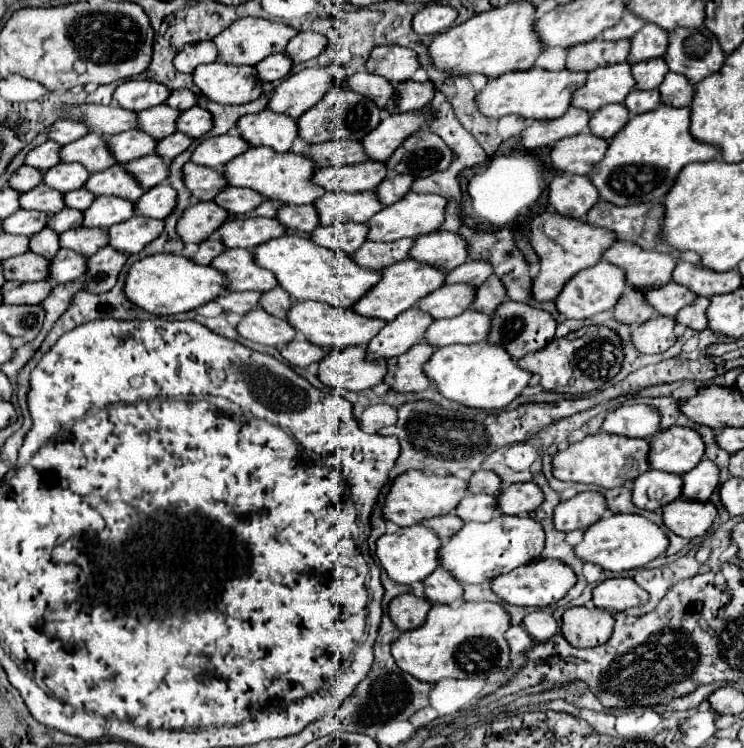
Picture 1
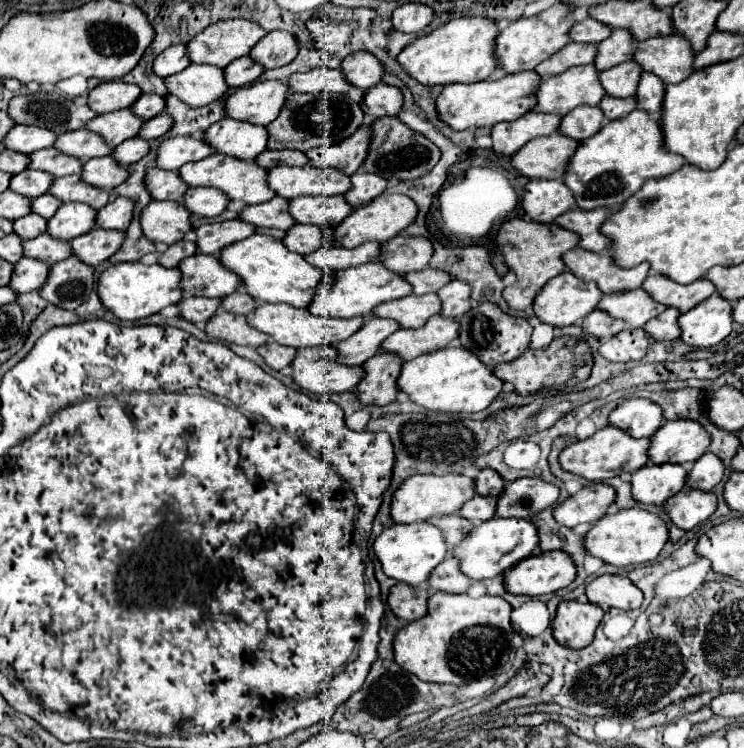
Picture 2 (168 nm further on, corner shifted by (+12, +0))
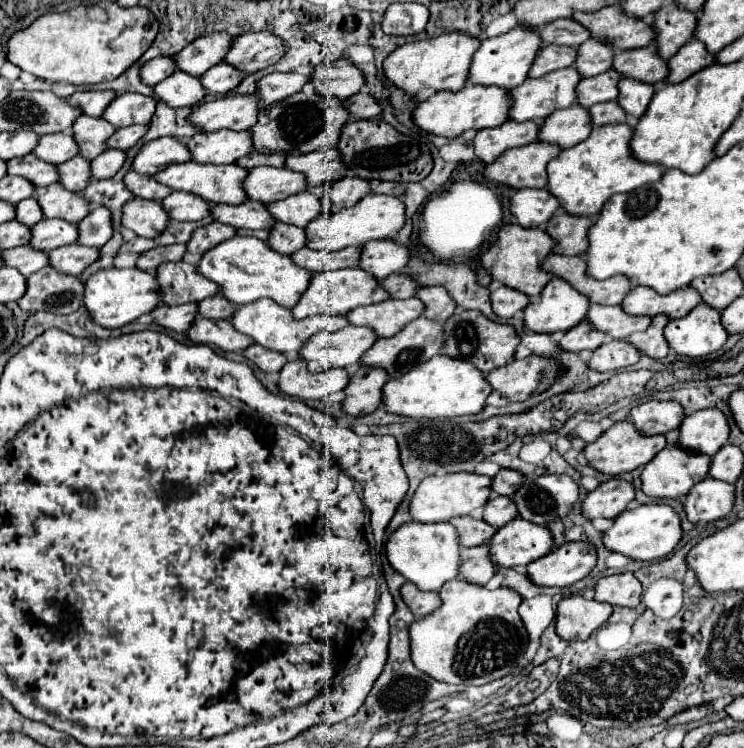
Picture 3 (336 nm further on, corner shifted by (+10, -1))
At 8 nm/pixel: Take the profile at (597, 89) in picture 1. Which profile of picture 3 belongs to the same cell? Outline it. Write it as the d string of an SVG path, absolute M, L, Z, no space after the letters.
M576 67L558 69L546 77L526 79L520 87L512 89L514 107L510 119L514 121L538 121L552 115L556 109L566 109L578 101L576 85L582 75Z

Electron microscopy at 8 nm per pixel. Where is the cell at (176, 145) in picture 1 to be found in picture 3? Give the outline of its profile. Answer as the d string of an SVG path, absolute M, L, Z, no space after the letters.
M106 149L106 153L98 155L92 161L92 177L94 179L108 179L120 171L126 161L126 151L122 149Z

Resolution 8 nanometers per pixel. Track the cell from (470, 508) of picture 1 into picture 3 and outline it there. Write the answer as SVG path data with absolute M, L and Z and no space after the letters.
M490 497L484 505L484 521L494 529L500 529L516 515L518 513L514 513L514 503L510 501L510 497Z

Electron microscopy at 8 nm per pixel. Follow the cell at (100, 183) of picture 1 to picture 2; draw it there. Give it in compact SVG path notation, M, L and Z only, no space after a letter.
M64 176L56 178L52 182L52 188L48 188L48 194L56 196L62 204L66 202L84 202L92 208L102 208L108 204L108 192L102 192L100 188L94 188L90 184L84 184L80 176Z

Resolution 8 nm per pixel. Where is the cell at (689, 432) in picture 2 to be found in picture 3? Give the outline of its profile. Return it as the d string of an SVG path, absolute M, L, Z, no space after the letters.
M702 409L684 417L678 427L676 445L712 457L728 441L728 421L726 415L718 409Z

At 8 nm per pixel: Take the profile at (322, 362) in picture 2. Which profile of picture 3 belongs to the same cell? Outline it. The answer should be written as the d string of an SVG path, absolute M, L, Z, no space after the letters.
M302 359L288 361L278 379L278 387L282 393L298 399L324 399L340 389L344 389L350 381L350 373L346 369L328 369L322 373L310 373Z

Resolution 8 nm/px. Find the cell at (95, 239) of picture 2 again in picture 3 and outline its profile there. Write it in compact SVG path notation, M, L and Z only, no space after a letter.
M78 243L50 251L50 265L70 275L80 275L88 265L92 265L98 259L100 259L100 249L92 249Z

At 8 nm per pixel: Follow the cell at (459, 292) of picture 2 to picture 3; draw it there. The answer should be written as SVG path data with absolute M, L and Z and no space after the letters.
M436 285L436 287L422 287L416 293L416 297L424 301L424 305L426 305L426 315L424 317L428 317L428 319L444 323L456 311L456 301L440 285Z

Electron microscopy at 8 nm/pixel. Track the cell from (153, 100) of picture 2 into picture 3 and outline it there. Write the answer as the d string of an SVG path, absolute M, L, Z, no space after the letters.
M122 93L116 97L114 103L106 109L102 119L114 123L116 127L128 127L128 125L148 125L150 117L154 117L156 99L146 97L140 93Z

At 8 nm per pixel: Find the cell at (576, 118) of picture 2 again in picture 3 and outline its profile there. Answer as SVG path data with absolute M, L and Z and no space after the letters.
M574 103L568 109L554 111L544 123L540 139L546 143L556 143L562 149L572 147L584 139L588 139L592 131L592 117L586 107Z

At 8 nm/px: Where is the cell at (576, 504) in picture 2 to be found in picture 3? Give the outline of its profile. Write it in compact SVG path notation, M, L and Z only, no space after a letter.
M608 479L606 483L600 483L594 491L586 495L580 511L586 519L596 519L596 517L614 519L626 509L626 505L632 499L634 499L632 483L620 479Z

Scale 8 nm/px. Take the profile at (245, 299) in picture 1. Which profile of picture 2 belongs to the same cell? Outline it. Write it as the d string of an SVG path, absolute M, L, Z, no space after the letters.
M190 296L190 298L182 298L176 306L180 308L180 318L202 326L204 322L208 322L216 314L216 310L220 306L220 300L218 298Z

